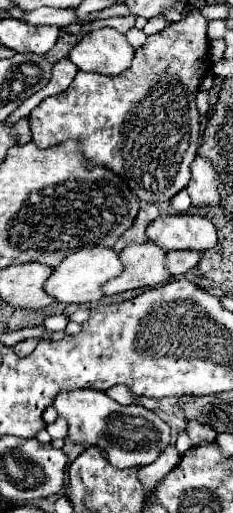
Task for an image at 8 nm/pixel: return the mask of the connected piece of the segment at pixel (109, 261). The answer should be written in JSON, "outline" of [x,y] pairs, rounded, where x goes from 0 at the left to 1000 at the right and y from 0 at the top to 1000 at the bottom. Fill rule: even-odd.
{"outline":[[[412,480],[412,483],[352,483],[352,487],[326,487],[318,495],[300,495],[292,503],[275,503],[223,530],[223,538],[197,546],[189,554],[189,565],[232,577],[249,589],[326,589],[326,593],[352,593],[352,589],[412,589],[412,585],[438,585],[446,581],[446,569],[438,569],[438,558],[498,542],[506,534],[524,534],[532,526],[532,515],[515,511],[515,495],[489,487],[489,483],[438,483],[438,480]]]}

